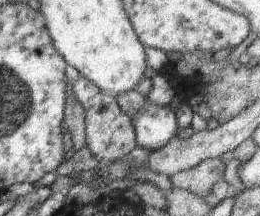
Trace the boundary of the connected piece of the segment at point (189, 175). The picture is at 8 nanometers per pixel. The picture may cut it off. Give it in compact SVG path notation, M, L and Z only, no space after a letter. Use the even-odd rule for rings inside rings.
M210 158L199 163L195 168L171 175L169 179L172 187L205 197L213 185L222 179L225 167L226 164L220 158Z

